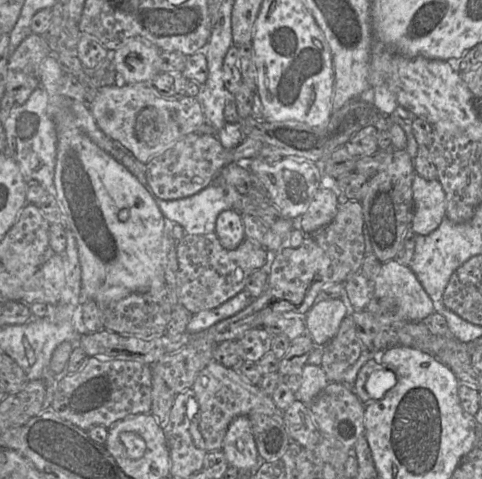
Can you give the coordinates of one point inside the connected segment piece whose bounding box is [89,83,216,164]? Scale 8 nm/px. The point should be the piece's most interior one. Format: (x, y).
(137, 116)

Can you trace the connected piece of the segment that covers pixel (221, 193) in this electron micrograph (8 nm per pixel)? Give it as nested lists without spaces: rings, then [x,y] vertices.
[[[212,182],[192,196],[156,201],[166,220],[178,223],[187,234],[202,235],[215,233],[218,215],[232,209],[241,196],[230,184]]]

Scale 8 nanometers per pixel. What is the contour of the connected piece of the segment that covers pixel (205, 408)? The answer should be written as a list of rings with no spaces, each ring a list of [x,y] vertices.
[[[213,360],[199,372],[191,389],[199,404],[199,429],[208,452],[222,450],[227,429],[236,417],[248,416],[255,411],[269,416],[283,415],[283,411],[275,406],[271,397],[258,385],[246,381],[237,368],[226,368]]]

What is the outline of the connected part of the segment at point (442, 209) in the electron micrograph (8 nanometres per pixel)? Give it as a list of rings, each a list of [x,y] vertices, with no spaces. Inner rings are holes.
[[[417,173],[412,183],[415,214],[411,229],[416,235],[432,233],[446,217],[446,195],[438,180],[426,180]]]

